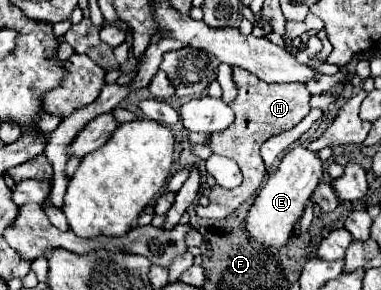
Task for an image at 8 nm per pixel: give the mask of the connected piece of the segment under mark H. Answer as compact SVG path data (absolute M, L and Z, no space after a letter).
M233 67L233 81L237 85L237 97L229 105L235 111L235 121L225 131L213 133L207 141L209 141L209 147L213 153L229 157L229 159L237 159L237 165L243 173L243 183L235 189L223 189L219 185L211 187L209 205L195 209L197 217L201 217L201 219L225 219L245 199L249 199L255 193L255 189L263 183L265 173L267 173L265 163L259 155L261 145L269 137L279 135L287 129L293 129L311 109L309 107L311 95L303 83L265 83L257 75L253 75L241 67Z

